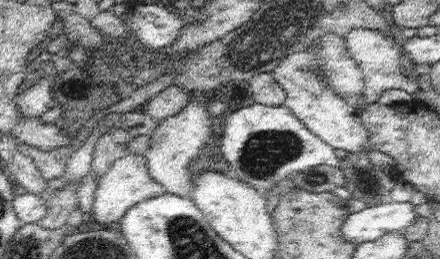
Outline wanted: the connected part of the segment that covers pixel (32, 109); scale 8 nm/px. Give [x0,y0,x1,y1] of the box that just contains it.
[16,79,55,117]

